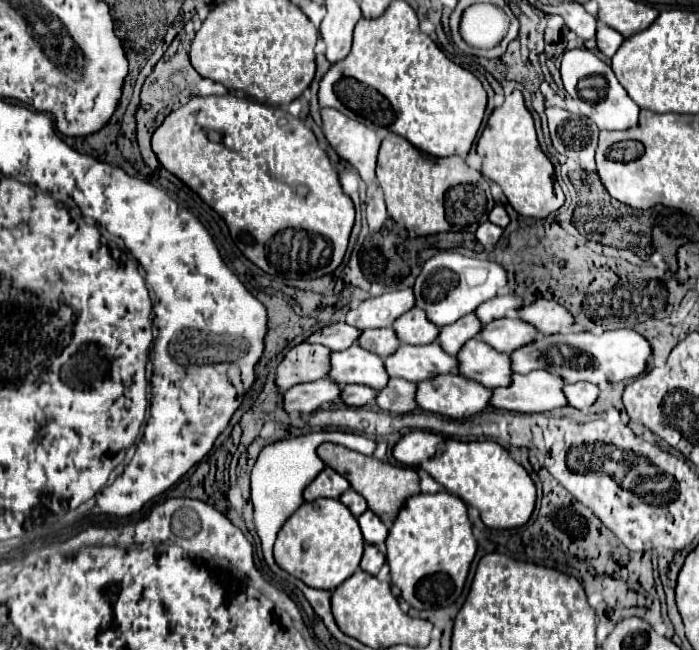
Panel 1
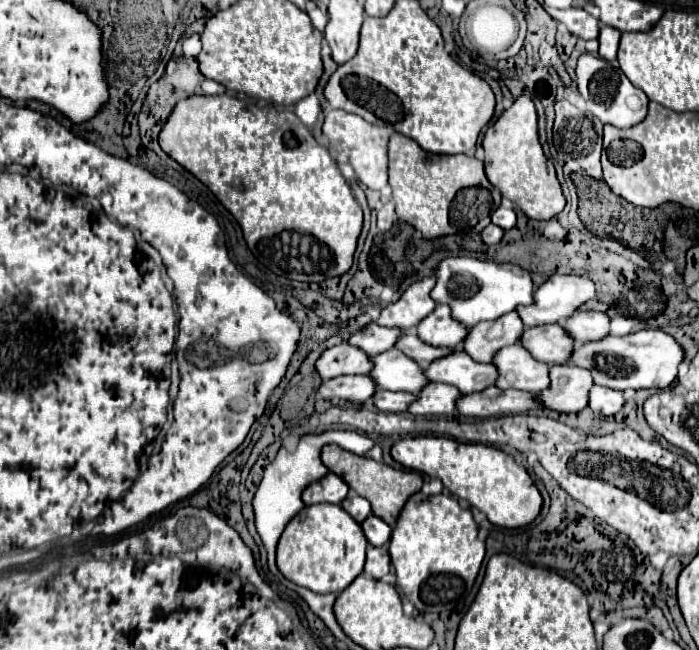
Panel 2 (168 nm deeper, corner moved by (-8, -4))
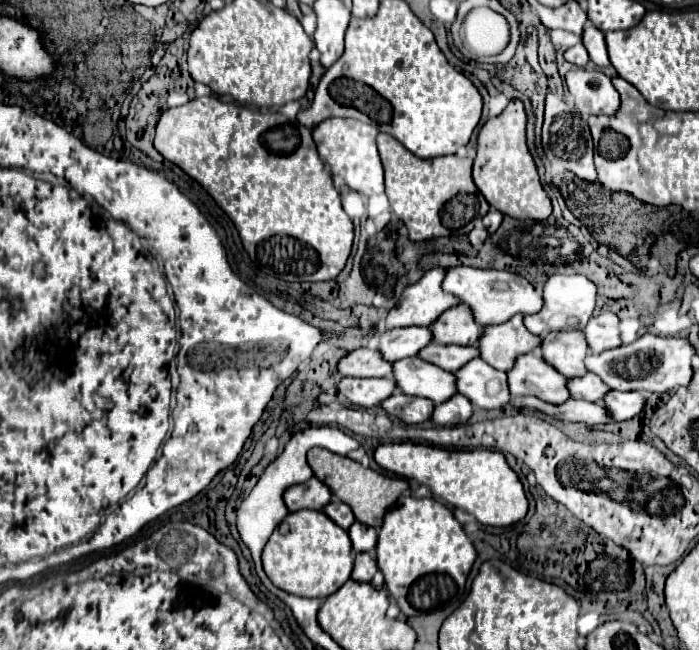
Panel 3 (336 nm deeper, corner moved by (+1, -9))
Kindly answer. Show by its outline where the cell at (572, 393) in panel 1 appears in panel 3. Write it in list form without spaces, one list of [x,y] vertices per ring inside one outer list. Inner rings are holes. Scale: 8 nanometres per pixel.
[[[609,390],[597,404],[603,406],[613,420],[621,422],[621,420],[629,420],[637,416],[645,406],[645,398],[639,392]]]

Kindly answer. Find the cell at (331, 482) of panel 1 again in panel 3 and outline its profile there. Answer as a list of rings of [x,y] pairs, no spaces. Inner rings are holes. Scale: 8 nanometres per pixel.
[[[313,476],[311,480],[307,480],[303,484],[291,486],[283,498],[285,498],[289,512],[297,512],[301,508],[323,510],[331,500],[331,490]]]

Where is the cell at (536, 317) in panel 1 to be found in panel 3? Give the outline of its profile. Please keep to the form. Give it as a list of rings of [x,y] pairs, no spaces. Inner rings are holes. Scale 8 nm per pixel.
[[[605,312],[605,314],[599,314],[599,316],[591,318],[587,322],[587,328],[585,328],[587,346],[595,354],[621,346],[617,326],[619,326],[619,318],[613,312]]]

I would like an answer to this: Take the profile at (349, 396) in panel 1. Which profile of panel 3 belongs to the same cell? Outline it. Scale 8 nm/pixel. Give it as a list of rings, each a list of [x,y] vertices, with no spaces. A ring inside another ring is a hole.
[[[401,392],[391,394],[387,400],[381,402],[381,408],[403,420],[405,424],[419,424],[429,420],[429,414],[433,410],[433,402],[429,402],[427,398],[413,398],[413,396],[405,396]]]

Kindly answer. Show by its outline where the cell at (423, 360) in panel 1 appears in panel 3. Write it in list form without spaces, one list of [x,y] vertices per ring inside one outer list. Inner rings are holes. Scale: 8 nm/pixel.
[[[481,358],[469,360],[455,374],[457,392],[469,398],[477,408],[503,408],[509,400],[505,386],[505,372],[493,370]]]

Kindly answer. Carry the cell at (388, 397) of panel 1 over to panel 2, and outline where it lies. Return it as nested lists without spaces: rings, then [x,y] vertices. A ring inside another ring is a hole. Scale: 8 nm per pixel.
[[[432,383],[426,385],[418,393],[418,401],[410,405],[412,415],[454,415],[456,413],[456,401],[462,397],[462,393],[444,383]]]

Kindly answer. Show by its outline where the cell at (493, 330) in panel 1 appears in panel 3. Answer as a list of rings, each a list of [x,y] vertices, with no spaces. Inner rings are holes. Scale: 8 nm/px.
[[[549,332],[541,340],[541,356],[563,376],[585,374],[585,336],[581,332]]]

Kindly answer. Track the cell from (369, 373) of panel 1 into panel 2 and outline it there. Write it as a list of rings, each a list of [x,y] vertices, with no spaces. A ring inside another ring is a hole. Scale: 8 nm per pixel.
[[[398,349],[380,353],[372,357],[372,361],[374,369],[370,375],[374,377],[378,389],[418,393],[422,391],[422,387],[426,387],[426,383],[430,383],[424,375],[424,367]]]

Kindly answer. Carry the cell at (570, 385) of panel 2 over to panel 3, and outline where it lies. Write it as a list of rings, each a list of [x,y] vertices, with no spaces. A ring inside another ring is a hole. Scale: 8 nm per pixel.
[[[587,372],[581,378],[567,378],[567,390],[573,400],[597,402],[609,388],[593,372]]]

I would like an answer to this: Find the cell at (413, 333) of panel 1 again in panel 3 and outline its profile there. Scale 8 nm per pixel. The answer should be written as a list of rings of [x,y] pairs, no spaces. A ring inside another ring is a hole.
[[[453,306],[445,310],[431,326],[433,342],[437,344],[457,344],[457,346],[475,346],[481,336],[481,326],[475,324],[473,314],[467,306]]]

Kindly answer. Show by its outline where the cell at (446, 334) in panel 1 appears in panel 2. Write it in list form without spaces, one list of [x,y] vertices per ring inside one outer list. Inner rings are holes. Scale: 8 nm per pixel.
[[[516,311],[502,315],[496,321],[484,321],[470,329],[468,337],[464,339],[464,351],[482,363],[492,363],[494,353],[506,345],[520,343],[524,333],[524,323]]]

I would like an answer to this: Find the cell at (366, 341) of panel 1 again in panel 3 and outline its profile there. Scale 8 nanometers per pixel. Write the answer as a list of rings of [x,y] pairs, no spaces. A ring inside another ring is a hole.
[[[431,342],[431,346],[421,348],[417,356],[443,370],[455,372],[465,362],[469,362],[471,358],[477,358],[479,354],[477,354],[477,346],[441,346],[441,344]]]

